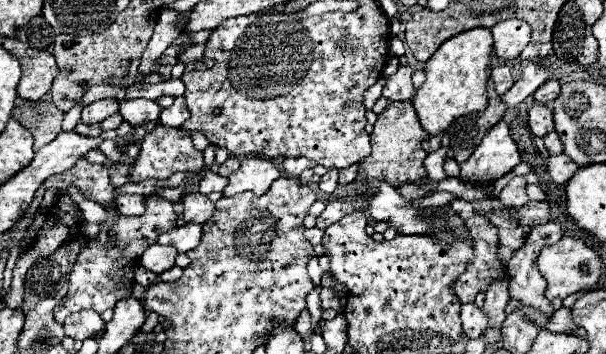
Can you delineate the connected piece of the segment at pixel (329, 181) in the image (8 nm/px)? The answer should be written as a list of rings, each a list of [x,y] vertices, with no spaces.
[[[331,168],[325,176],[321,176],[321,182],[319,182],[319,188],[323,190],[323,192],[327,192],[327,194],[331,194],[331,192],[335,192],[335,188],[337,188],[337,170],[335,168]]]

